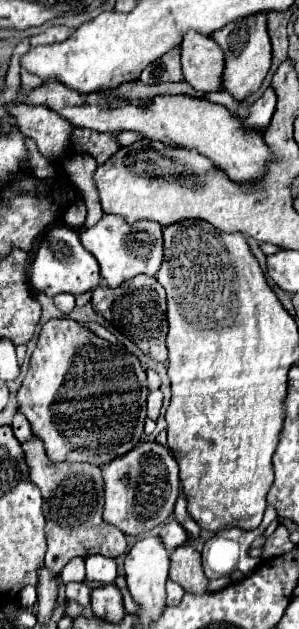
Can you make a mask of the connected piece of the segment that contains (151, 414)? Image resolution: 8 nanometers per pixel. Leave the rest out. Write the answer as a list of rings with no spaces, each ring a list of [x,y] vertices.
[[[159,390],[149,394],[149,398],[147,398],[147,418],[157,420],[159,410],[161,410],[161,402],[163,402],[163,394]]]

